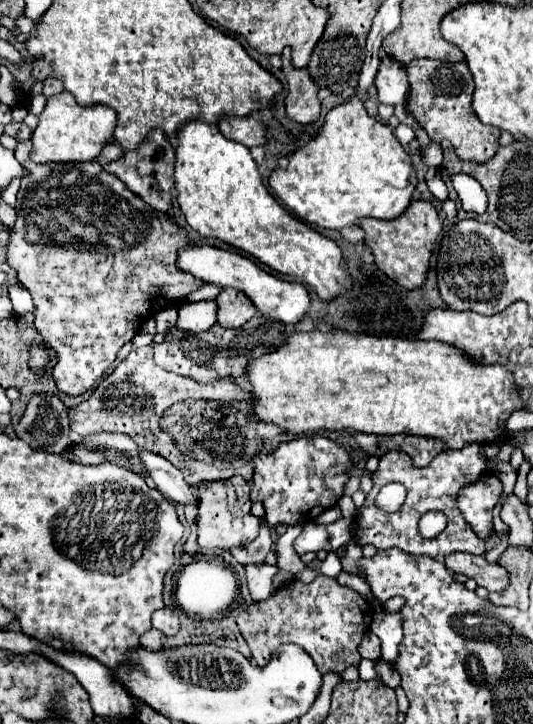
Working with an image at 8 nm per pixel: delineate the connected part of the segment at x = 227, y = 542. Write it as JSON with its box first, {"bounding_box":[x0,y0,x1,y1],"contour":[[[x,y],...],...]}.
{"bounding_box":[198,477,259,549],"contour":[[[230,477],[224,481],[204,481],[198,485],[198,545],[204,549],[230,549],[236,545],[246,545],[259,535],[258,517],[250,513],[248,483],[242,477]]]}

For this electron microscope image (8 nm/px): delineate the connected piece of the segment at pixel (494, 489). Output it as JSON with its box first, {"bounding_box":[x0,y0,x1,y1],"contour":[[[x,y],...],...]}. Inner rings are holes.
{"bounding_box":[458,475,502,541],"contour":[[[486,475],[478,485],[468,485],[458,495],[458,507],[464,521],[472,527],[476,537],[488,541],[494,533],[492,511],[502,495],[502,481],[496,475]]]}

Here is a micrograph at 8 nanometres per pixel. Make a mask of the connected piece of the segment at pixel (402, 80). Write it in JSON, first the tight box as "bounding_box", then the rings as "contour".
{"bounding_box":[374,57,410,105],"contour":[[[384,57],[380,61],[374,83],[378,89],[380,103],[388,103],[388,105],[406,103],[406,97],[410,93],[410,83],[408,83],[406,67],[400,61],[394,61],[392,57]]]}

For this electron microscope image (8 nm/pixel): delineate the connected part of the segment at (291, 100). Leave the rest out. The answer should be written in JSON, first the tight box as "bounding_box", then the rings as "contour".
{"bounding_box":[282,49,320,125],"contour":[[[290,49],[282,51],[282,71],[288,81],[288,95],[286,95],[286,113],[302,123],[310,125],[320,117],[320,101],[318,101],[318,87],[310,79],[306,69],[296,69],[290,61]]]}

